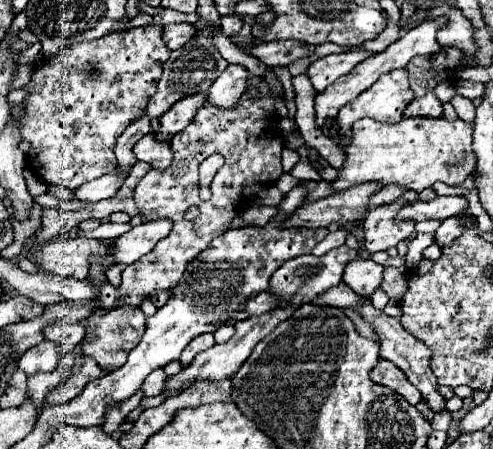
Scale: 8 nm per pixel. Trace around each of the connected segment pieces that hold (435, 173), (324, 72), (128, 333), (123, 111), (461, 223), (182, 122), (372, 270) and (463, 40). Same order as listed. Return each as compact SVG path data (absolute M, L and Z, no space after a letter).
M403 118L397 124L377 120L357 120L353 126L353 140L347 146L345 166L333 182L335 190L345 190L369 180L383 184L397 182L421 192L437 180L449 186L461 184L467 176L461 174L461 164L469 158L469 174L477 168L477 156L471 148L473 122L445 120L445 118Z
M351 50L351 52L343 52L343 54L329 54L329 56L317 58L307 68L307 76L313 82L313 88L317 92L323 92L331 82L335 82L341 76L345 76L347 72L351 72L355 64L359 64L363 58L367 58L371 54L373 52L367 52L367 50Z
M119 306L115 310L93 310L87 318L81 320L85 326L85 338L81 342L81 350L85 356L93 356L99 366L107 372L125 364L129 350L133 350L135 342L143 338L145 332L145 316L139 306Z
M149 24L131 28L127 32L115 32L99 40L67 46L59 56L47 60L31 74L31 80L23 86L27 88L27 98L23 100L25 114L21 120L21 138L31 144L27 162L33 174L37 174L47 184L75 190L83 182L95 180L117 166L113 154L115 140L129 126L129 122L143 116L143 108L155 94L163 64L171 54L171 50L161 40L161 30L163 26Z
M465 214L463 216L451 216L451 218L443 220L441 226L435 230L435 244L441 248L447 248L469 228L477 230L477 222L473 218L467 218Z
M193 94L193 96L185 96L179 102L175 102L161 118L159 118L159 130L157 130L157 138L159 140L169 140L169 136L177 134L179 130L183 130L191 118L197 114L197 110L207 102L205 94Z
M363 258L349 262L343 274L343 282L347 282L347 286L355 294L365 296L365 298L369 298L373 290L381 286L381 280L383 280L383 266L373 260L363 260Z
M441 4L441 6L431 8L427 18L435 18L435 14L451 14L449 26L439 30L439 44L441 46L459 46L473 60L475 42L473 42L473 34L471 34L471 22L467 18L463 18L463 12L449 4Z

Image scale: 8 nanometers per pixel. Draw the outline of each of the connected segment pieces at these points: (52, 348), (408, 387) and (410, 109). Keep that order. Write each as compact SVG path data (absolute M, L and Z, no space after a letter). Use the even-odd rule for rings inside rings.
M43 340L41 344L29 348L21 360L19 360L19 368L25 374L37 374L37 372L53 372L59 364L59 358L63 356L63 352L59 350L59 346L51 340Z
M379 358L379 362L375 364L375 368L371 370L369 376L371 376L375 382L379 382L379 384L395 390L397 394L401 394L401 396L403 396L409 404L413 404L413 406L421 400L419 390L415 390L415 386L407 380L407 376L405 376L393 362L389 362L389 360L385 360L385 358Z
M429 92L429 94L421 96L421 98L415 98L405 108L403 116L441 116L441 114L443 114L441 102L437 100L437 96L433 92Z

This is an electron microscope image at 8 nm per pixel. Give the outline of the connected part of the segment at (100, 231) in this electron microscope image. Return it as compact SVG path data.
M106 222L92 231L79 230L77 235L92 239L115 239L128 232L131 228L129 223L114 224Z

